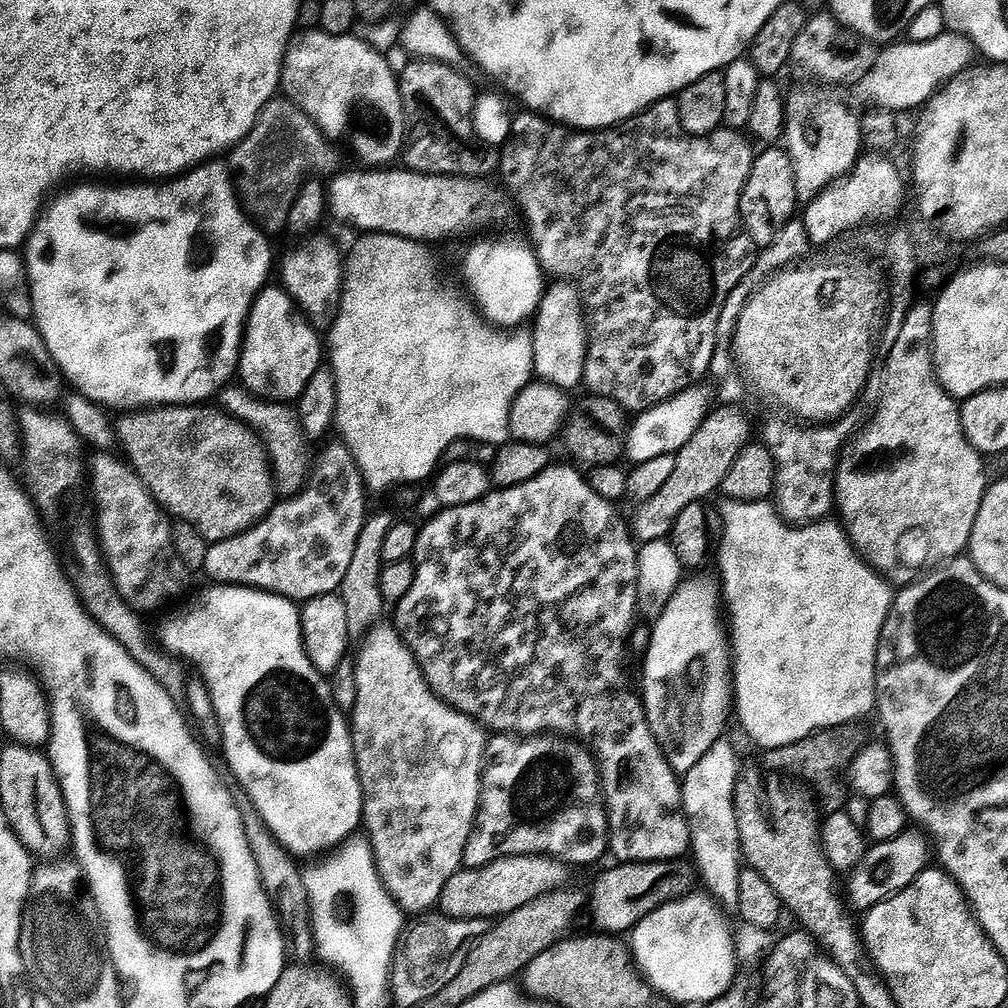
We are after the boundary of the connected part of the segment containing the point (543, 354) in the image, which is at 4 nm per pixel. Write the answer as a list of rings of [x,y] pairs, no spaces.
[[[563,282],[553,283],[545,291],[540,309],[536,312],[534,323],[531,325],[530,335],[534,346],[535,375],[543,383],[555,388],[571,390],[570,388],[577,387],[579,389],[584,382],[584,363],[588,353],[580,293]]]

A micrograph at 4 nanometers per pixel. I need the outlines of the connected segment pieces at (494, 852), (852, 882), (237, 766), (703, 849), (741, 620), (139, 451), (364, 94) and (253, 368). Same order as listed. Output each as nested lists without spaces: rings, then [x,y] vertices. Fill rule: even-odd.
[[[536,734],[531,738],[520,738],[524,740],[511,740],[508,736],[493,737],[490,752],[496,757],[491,757],[490,765],[485,773],[485,790],[480,801],[480,814],[476,819],[476,829],[472,831],[472,837],[468,843],[464,855],[464,868],[484,868],[495,860],[506,860],[511,856],[546,856],[553,860],[571,864],[596,864],[610,852],[610,827],[608,817],[608,806],[604,798],[602,787],[602,773],[600,765],[594,755],[593,749],[576,740],[567,740],[564,734]]]
[[[912,830],[905,831],[903,835],[890,841],[873,843],[871,847],[872,849],[869,852],[867,849],[851,869],[852,877],[848,880],[848,900],[860,914],[869,912],[874,905],[906,890],[906,886],[913,884],[918,874],[922,874],[930,864],[929,845],[921,835]]]
[[[216,584],[208,586],[201,596],[196,596],[184,612],[169,611],[164,621],[160,624],[160,640],[163,651],[173,658],[189,656],[200,663],[199,671],[205,682],[208,683],[209,692],[213,698],[214,710],[217,720],[221,724],[224,742],[222,753],[228,759],[228,768],[236,775],[238,783],[244,787],[244,792],[249,796],[251,807],[258,810],[258,814],[272,831],[272,836],[283,848],[296,858],[302,856],[320,856],[339,849],[345,842],[351,841],[361,831],[364,818],[364,787],[360,785],[360,771],[356,768],[356,747],[352,741],[352,730],[346,712],[335,702],[333,685],[329,677],[310,662],[304,653],[304,635],[300,625],[300,608],[285,596],[276,596],[272,592],[260,592],[256,588],[238,588],[235,584]]]
[[[721,738],[706,750],[706,754],[683,777],[684,813],[690,826],[696,871],[702,884],[705,884],[707,895],[715,900],[725,913],[739,913],[739,880],[742,871],[742,853],[738,818],[734,798],[736,783],[742,778],[740,756],[727,738]]]
[[[759,500],[758,502],[746,502],[745,504],[737,504],[735,502],[725,503],[724,508],[724,528],[722,524],[722,536],[724,532],[724,541],[719,541],[718,556],[720,552],[720,572],[724,575],[724,596],[722,592],[722,600],[728,603],[728,616],[732,619],[732,632],[730,628],[730,652],[734,657],[734,672],[736,668],[736,680],[734,676],[734,712],[740,715],[740,724],[744,727],[744,732],[757,744],[761,750],[769,750],[790,746],[791,743],[806,739],[807,736],[814,736],[817,732],[827,732],[829,730],[840,730],[843,724],[852,724],[855,720],[860,720],[869,711],[870,713],[876,706],[876,651],[878,650],[878,638],[882,634],[882,626],[886,622],[888,612],[892,609],[894,599],[894,588],[891,583],[881,573],[877,572],[863,556],[857,552],[856,547],[848,538],[848,533],[839,523],[821,522],[819,524],[806,524],[803,526],[793,526],[776,511],[775,503],[768,500]]]
[[[169,404],[167,406],[145,406],[139,410],[128,410],[123,413],[120,421],[116,420],[114,424],[115,439],[119,447],[124,447],[123,455],[133,472],[139,476],[142,483],[148,487],[148,493],[152,495],[160,504],[161,508],[168,513],[169,517],[177,521],[184,521],[194,525],[199,530],[209,545],[222,542],[226,538],[234,538],[238,534],[248,532],[255,524],[260,523],[268,515],[272,505],[278,499],[276,485],[273,483],[272,465],[269,464],[267,452],[264,449],[264,443],[260,440],[255,431],[252,431],[242,421],[228,415],[219,407],[213,406],[193,406],[191,404]]]
[[[320,28],[306,32],[302,30],[295,33],[288,43],[283,62],[281,89],[287,99],[292,100],[315,121],[317,128],[321,124],[326,124],[326,128],[330,130],[336,128],[332,126],[332,116],[338,116],[338,132],[342,132],[346,116],[356,102],[365,100],[365,103],[370,104],[372,96],[376,96],[375,109],[377,112],[388,114],[388,118],[382,118],[382,138],[374,138],[368,148],[364,146],[362,156],[368,160],[368,168],[388,168],[392,166],[388,158],[394,159],[396,163],[401,159],[396,154],[400,152],[398,148],[404,148],[400,144],[400,138],[404,138],[400,114],[408,114],[402,96],[403,87],[388,59],[390,58],[385,53],[359,35],[330,35]]]
[[[265,286],[252,304],[244,329],[240,354],[239,379],[256,396],[267,400],[296,402],[306,390],[310,378],[321,368],[322,336],[300,310],[291,293],[283,286]]]

